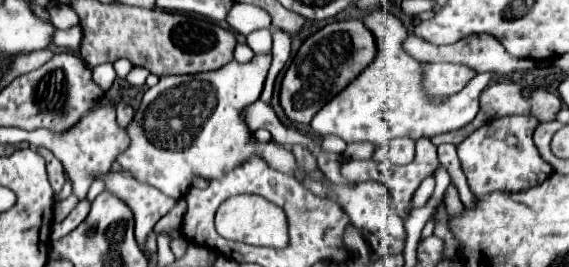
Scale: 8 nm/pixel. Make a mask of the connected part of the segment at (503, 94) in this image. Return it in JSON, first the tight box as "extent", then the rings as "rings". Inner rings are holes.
{"extent":[432,84,532,146],"rings":[[[494,84],[494,86],[488,86],[482,92],[482,96],[480,96],[480,112],[474,118],[474,122],[470,122],[466,128],[436,136],[432,142],[434,144],[450,142],[450,144],[458,146],[474,130],[478,130],[480,126],[492,122],[494,118],[512,116],[512,114],[530,114],[530,110],[532,110],[532,102],[522,98],[518,84]]]}

